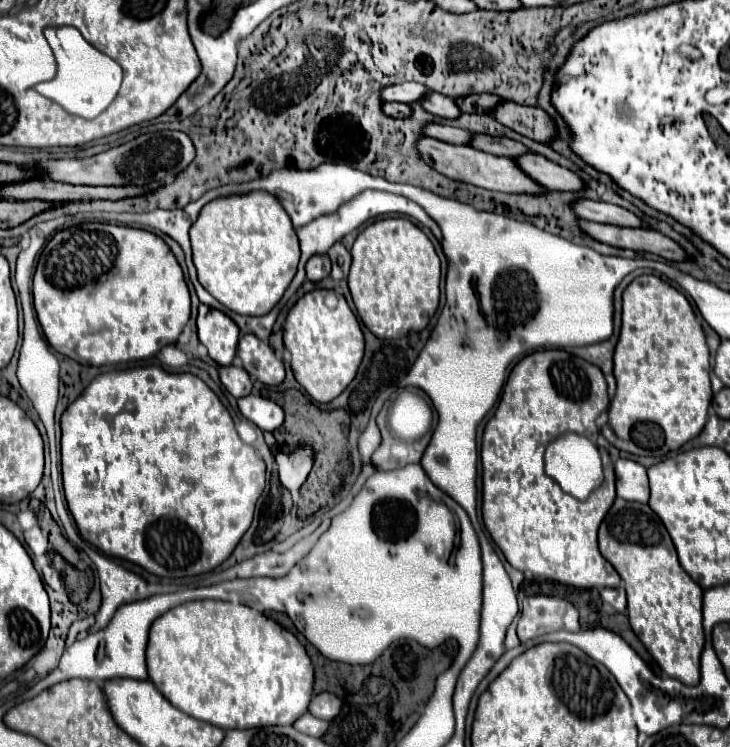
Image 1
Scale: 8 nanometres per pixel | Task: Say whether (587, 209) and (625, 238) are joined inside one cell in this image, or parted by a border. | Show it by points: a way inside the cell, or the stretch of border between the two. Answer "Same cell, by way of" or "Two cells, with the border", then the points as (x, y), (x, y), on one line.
Two cells, with the border (578, 218), (594, 221), (598, 224), (622, 225), (630, 228), (647, 227)

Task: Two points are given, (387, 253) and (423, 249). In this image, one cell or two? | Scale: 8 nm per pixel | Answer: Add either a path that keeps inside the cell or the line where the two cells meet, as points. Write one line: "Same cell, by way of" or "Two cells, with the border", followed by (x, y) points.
Same cell, by way of (402, 265)

